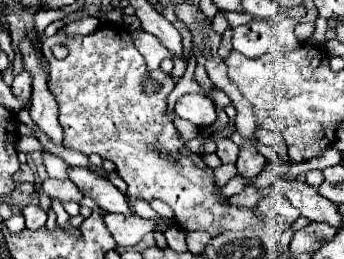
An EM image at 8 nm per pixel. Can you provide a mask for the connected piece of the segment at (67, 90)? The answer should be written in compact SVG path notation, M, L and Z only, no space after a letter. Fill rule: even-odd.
M100 24L88 36L72 36L68 38L62 30L52 36L44 38L42 54L50 66L50 80L48 88L54 92L58 108L60 108L60 124L64 128L64 144L68 148L80 150L84 154L100 154L104 160L112 160L116 164L118 176L128 184L128 196L144 198L144 200L162 200L172 206L174 220L186 232L204 230L210 236L218 236L224 230L246 230L246 228L260 228L260 220L254 214L254 208L238 208L228 204L228 198L218 194L214 184L214 168L206 166L200 154L192 154L186 150L186 142L180 138L180 132L172 124L168 116L168 94L174 88L174 80L162 72L152 72L152 78L160 84L156 94L144 92L144 78L148 74L144 56L136 50L130 32L122 24ZM62 44L68 48L68 56L64 60L56 60L52 54L52 46Z

